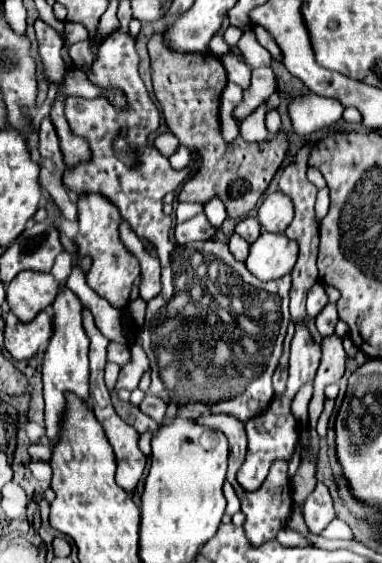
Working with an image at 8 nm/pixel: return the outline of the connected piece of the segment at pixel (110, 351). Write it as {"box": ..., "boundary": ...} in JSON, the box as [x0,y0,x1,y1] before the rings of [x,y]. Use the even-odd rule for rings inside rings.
{"box":[107,341,131,367],"boundary":[[[115,341],[109,343],[109,347],[107,347],[107,360],[109,362],[123,367],[129,359],[131,359],[131,353],[129,353],[129,347],[127,345],[121,345],[121,343],[115,343]]]}

